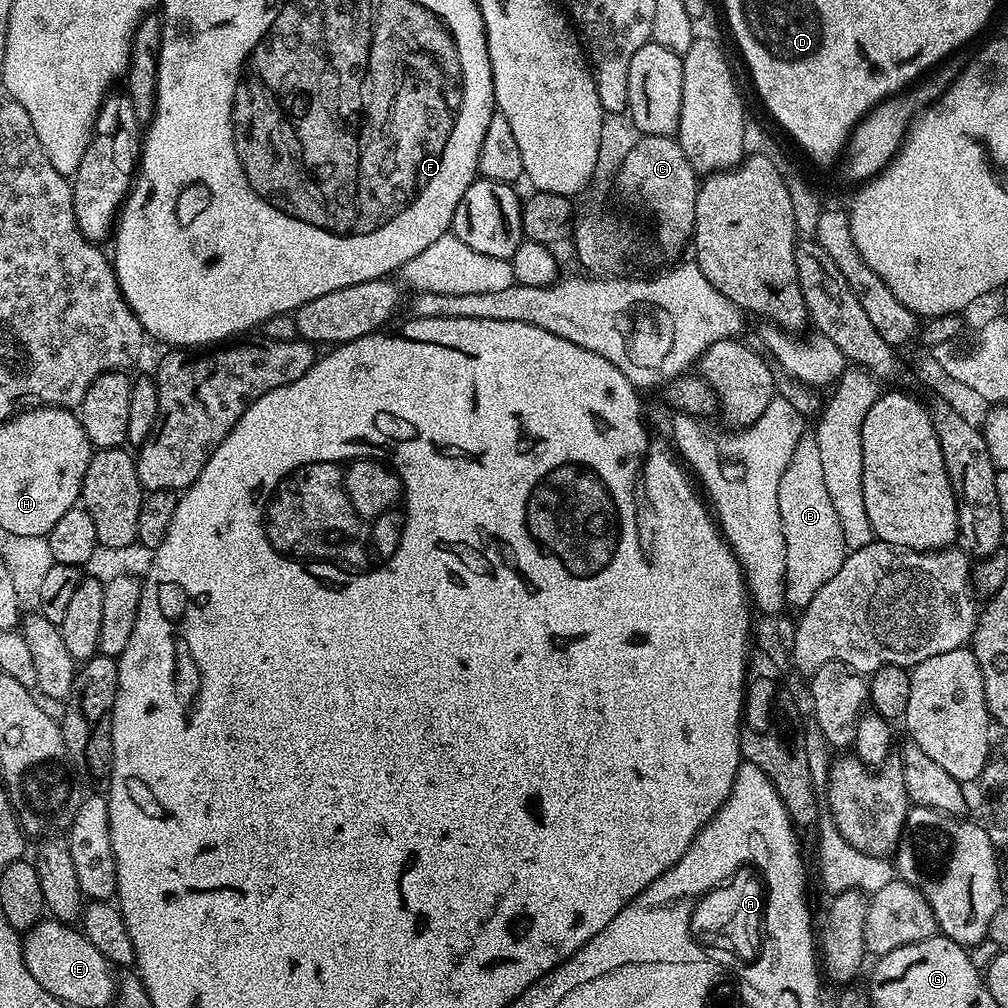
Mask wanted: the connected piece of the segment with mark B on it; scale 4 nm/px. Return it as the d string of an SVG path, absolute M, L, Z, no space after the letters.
M806 430L791 454L790 463L778 486L778 510L782 517L782 534L786 543L786 578L784 579L785 605L795 611L803 608L832 578L848 553L842 535L842 524L831 505L826 482L823 481L822 462L819 458L815 433Z

